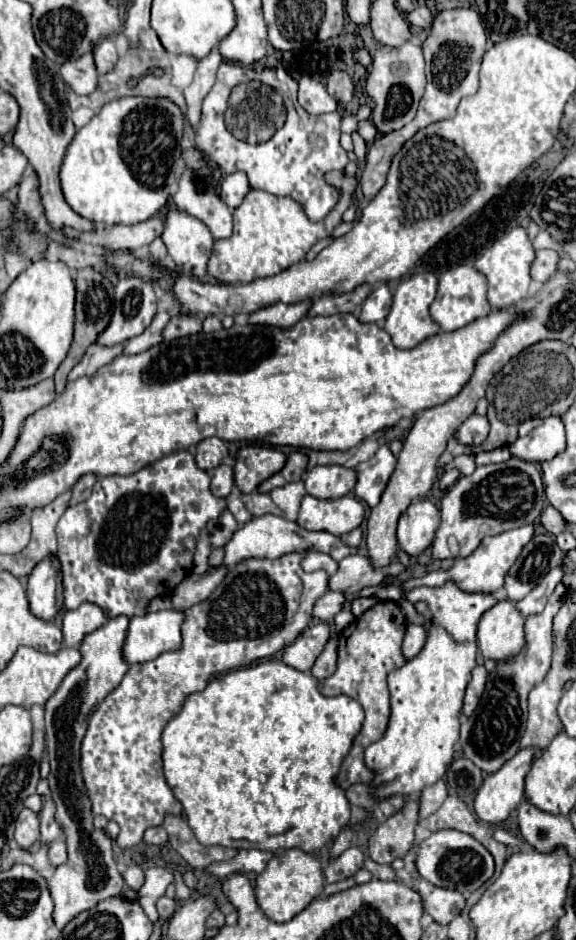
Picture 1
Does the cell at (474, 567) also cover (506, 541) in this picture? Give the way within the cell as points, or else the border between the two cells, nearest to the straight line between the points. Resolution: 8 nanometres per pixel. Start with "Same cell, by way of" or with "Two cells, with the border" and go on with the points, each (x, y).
Same cell, by way of (481, 561)

